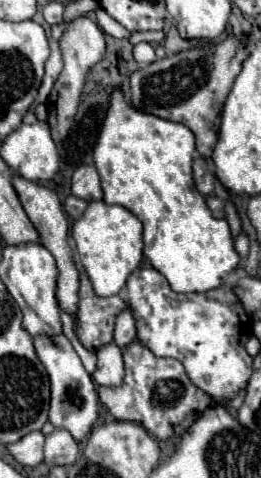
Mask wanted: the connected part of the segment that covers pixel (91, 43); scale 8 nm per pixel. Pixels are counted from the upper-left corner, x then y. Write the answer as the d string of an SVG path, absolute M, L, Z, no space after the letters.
M81 16L67 26L65 34L59 40L59 48L63 54L63 70L61 70L59 78L55 80L55 86L51 92L51 102L53 102L53 104L49 104L49 118L51 120L47 120L51 126L51 134L53 134L55 142L65 140L69 134L69 128L73 124L73 118L75 118L75 112L79 106L79 96L81 96L85 76L87 76L89 68L93 64L97 64L105 54L105 38L93 20L89 20L87 16Z

